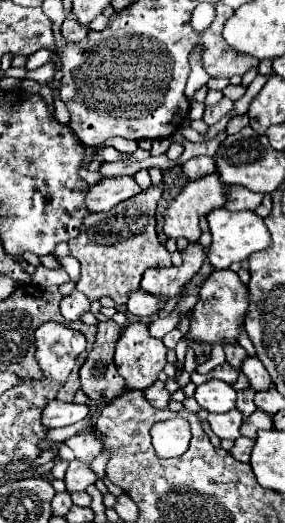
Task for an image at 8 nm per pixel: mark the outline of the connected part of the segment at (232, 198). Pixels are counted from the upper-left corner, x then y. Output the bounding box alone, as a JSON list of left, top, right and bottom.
[225,186,263,212]

